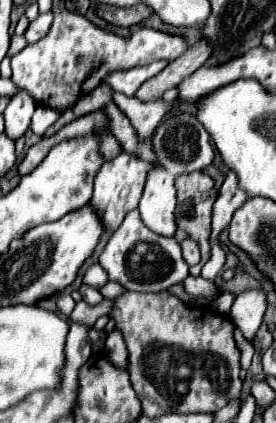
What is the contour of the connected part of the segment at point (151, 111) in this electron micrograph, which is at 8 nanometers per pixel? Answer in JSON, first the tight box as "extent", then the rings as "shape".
{"extent":[113,93,173,143],"shape":[[[115,93],[113,103],[129,117],[141,143],[153,135],[153,131],[157,129],[157,125],[163,119],[163,115],[173,109],[173,103],[165,103],[161,99],[145,103],[135,97],[127,97],[123,93]]]}

